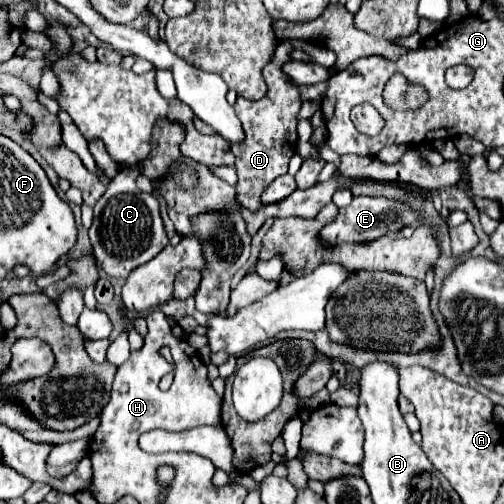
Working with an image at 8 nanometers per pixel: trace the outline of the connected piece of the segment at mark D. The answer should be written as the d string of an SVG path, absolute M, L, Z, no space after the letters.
M284 39L278 43L274 61L264 69L264 79L268 85L266 97L262 97L258 101L250 101L244 97L236 99L234 109L242 121L242 127L246 129L246 139L240 145L232 145L232 153L236 155L236 171L238 171L236 195L238 195L238 203L244 205L246 209L260 209L260 205L262 205L260 195L276 177L280 177L288 171L290 155L296 151L296 141L298 141L296 113L302 105L302 99L300 99L300 89L294 85L290 75L286 75L282 71L282 65L292 59L294 49L304 51L306 55L310 55L310 59L314 63L318 63L326 69L330 69L336 61L334 53L328 53L328 49L318 49L316 45L302 41L302 39Z

